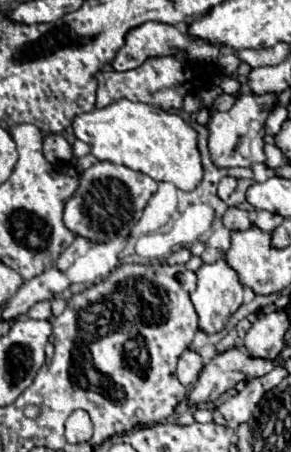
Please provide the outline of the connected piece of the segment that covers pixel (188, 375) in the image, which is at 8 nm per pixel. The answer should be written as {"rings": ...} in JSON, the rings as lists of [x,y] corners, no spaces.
{"rings":[[[186,349],[178,359],[178,379],[180,379],[180,383],[186,385],[186,387],[194,385],[202,367],[204,367],[202,357],[196,351]]]}

